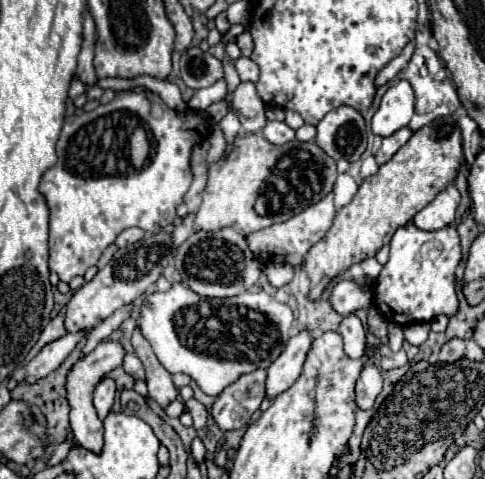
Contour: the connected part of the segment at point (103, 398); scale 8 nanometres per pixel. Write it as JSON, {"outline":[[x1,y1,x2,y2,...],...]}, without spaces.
{"outline":[[102,379,94,389,92,403,94,403,94,409,102,421,106,419,106,415,110,413,112,405,114,405,114,395,116,395,116,385,112,379]]}

